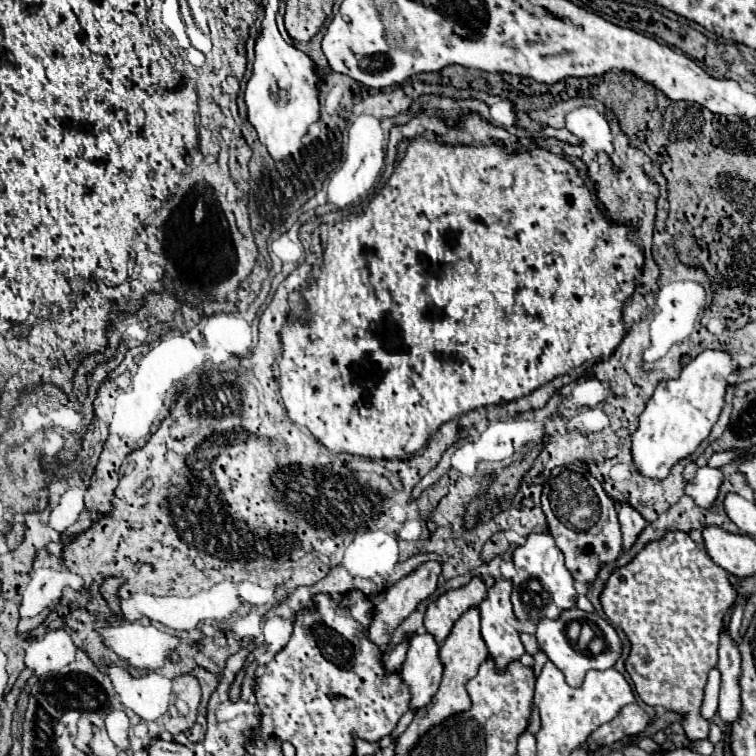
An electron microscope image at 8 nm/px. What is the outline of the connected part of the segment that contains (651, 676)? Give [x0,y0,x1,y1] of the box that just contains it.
[600,530,736,740]

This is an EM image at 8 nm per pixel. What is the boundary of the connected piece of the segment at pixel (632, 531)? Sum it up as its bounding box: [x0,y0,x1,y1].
[618,504,648,550]

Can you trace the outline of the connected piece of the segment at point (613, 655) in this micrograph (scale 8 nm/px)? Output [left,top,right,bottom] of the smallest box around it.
[536,608,622,686]

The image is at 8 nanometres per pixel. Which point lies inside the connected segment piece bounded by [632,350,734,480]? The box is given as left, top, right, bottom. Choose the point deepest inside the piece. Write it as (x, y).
(681, 413)

